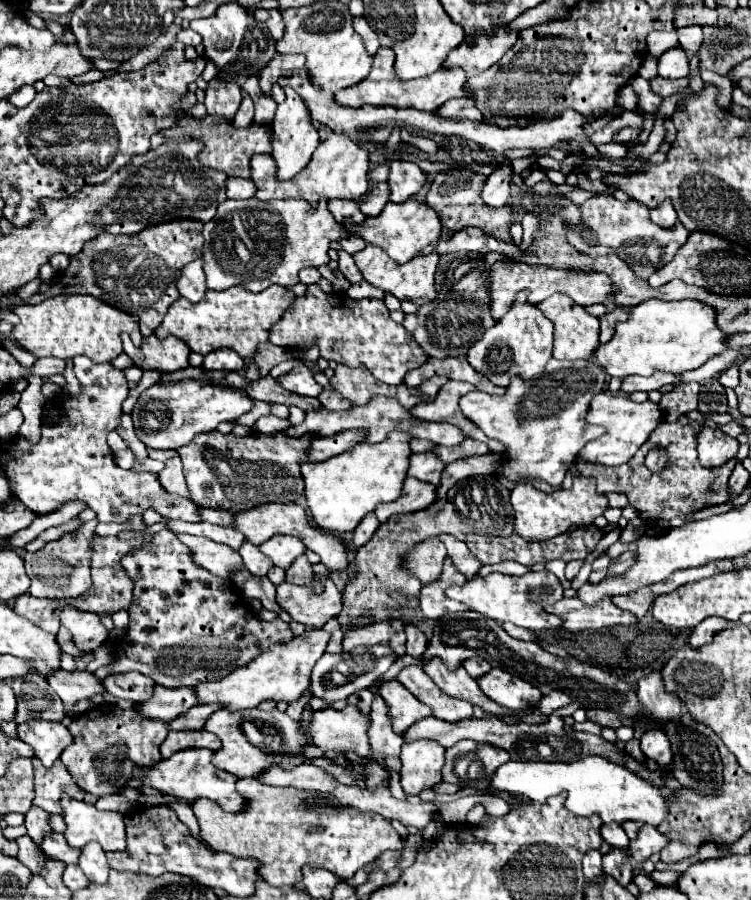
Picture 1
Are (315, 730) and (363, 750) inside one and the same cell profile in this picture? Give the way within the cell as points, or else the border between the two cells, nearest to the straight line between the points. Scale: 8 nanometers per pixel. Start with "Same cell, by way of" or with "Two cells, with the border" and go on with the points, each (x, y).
Same cell, by way of (344, 726)

